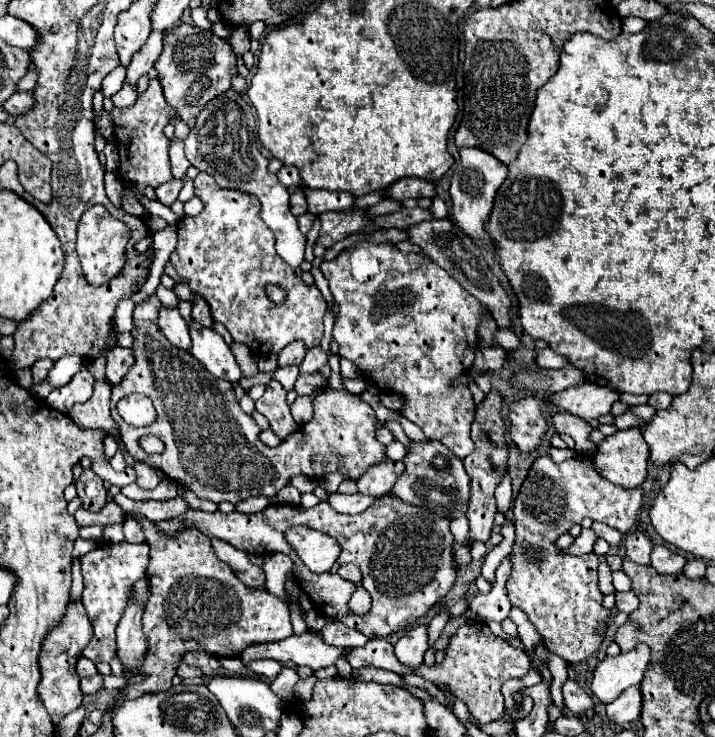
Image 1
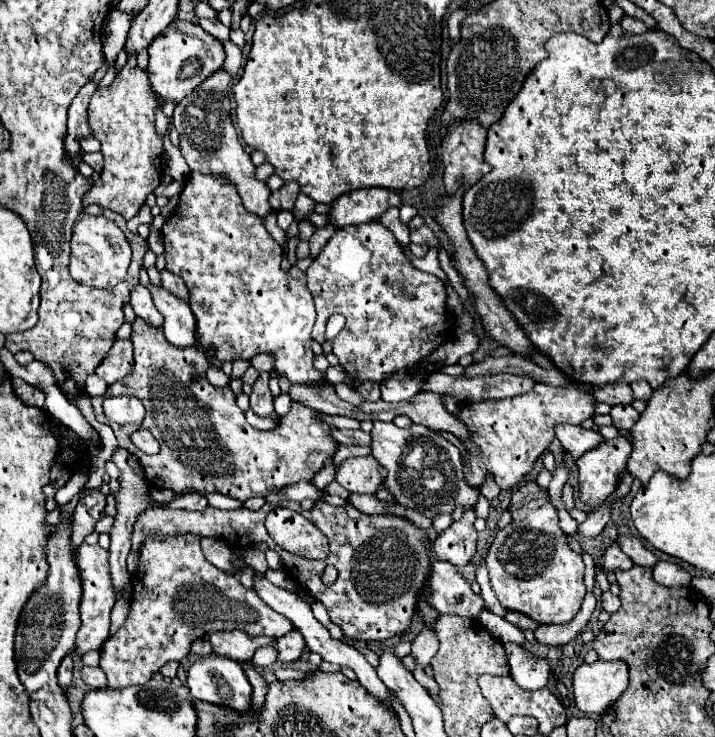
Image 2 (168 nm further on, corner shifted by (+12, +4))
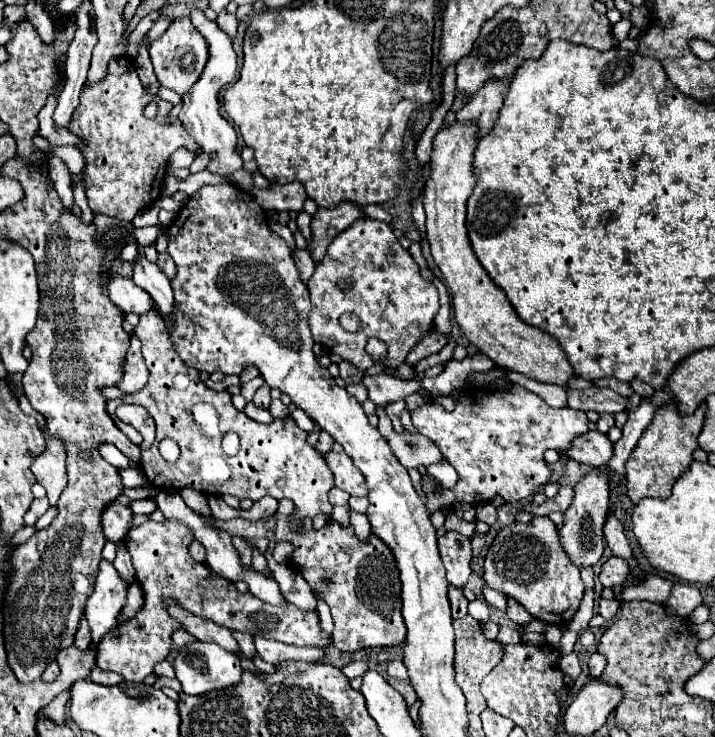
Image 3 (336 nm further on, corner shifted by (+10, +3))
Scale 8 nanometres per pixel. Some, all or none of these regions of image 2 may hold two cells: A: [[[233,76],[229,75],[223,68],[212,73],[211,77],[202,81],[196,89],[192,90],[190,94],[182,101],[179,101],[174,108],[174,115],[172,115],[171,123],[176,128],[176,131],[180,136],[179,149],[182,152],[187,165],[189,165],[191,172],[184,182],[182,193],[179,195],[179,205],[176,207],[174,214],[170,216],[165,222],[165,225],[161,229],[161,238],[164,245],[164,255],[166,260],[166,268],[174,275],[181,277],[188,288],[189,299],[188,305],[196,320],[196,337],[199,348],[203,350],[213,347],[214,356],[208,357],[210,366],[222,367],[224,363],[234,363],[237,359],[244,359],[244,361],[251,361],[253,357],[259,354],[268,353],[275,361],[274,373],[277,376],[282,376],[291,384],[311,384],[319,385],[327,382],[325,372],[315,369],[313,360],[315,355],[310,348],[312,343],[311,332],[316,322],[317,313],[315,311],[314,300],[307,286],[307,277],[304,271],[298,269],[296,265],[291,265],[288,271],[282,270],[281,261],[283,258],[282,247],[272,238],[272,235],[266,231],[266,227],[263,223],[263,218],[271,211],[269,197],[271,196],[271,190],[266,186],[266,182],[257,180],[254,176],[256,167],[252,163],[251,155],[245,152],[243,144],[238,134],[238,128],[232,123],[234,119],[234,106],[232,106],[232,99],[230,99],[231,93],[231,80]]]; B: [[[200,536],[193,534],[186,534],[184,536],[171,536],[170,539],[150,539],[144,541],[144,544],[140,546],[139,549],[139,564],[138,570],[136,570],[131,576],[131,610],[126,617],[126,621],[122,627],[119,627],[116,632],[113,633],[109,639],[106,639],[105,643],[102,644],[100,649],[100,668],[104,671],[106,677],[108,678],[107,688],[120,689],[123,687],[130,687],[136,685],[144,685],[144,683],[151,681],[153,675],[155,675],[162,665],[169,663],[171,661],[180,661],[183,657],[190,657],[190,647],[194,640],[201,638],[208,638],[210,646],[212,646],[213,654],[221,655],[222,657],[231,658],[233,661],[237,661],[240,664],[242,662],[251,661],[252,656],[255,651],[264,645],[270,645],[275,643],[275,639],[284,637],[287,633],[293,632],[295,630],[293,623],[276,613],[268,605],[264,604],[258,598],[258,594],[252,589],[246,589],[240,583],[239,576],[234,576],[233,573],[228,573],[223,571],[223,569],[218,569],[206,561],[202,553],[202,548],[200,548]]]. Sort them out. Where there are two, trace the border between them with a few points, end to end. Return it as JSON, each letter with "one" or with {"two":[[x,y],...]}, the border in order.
{"A":{"two":[[191,171],[224,176],[236,187],[243,206],[262,218]]},"B":{"two":[[207,637],[213,631],[236,629],[252,635],[271,636],[274,639]]}}

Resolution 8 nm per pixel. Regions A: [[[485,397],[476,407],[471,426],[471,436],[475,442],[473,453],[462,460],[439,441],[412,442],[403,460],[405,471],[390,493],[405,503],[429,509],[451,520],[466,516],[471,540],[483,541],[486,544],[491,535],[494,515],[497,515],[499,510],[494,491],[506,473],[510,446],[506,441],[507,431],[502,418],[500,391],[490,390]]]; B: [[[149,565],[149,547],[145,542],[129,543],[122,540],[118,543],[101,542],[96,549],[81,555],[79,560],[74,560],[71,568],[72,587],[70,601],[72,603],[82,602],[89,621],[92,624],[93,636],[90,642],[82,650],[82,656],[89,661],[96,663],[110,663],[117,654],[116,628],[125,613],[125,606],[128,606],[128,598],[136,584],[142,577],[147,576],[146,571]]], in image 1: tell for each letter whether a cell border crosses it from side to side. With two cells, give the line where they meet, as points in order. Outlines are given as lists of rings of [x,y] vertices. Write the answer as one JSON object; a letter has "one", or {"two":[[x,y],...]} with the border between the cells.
{"A":{"two":[[463,460],[463,467],[470,480],[470,496],[465,515]]},"B":{"two":[[79,560],[82,575],[81,601]]}}

